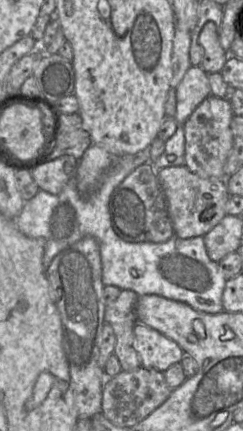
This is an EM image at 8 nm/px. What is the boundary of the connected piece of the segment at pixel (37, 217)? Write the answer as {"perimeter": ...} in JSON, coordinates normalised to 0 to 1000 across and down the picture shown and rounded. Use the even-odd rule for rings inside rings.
{"perimeter":[[[605,350],[560,362],[477,364],[486,369],[432,404],[399,443],[366,455],[342,455],[321,443],[309,408],[235,452],[160,441],[132,462],[99,469],[66,506],[70,529],[115,550],[181,559],[177,610],[189,622],[251,582],[366,548],[407,568],[428,664],[465,661],[498,673],[543,673],[572,687],[658,684],[765,703],[840,726],[914,724],[914,684],[934,650],[897,610],[860,599],[835,548],[745,555],[716,545],[671,564],[535,564],[469,538],[449,485],[465,443],[568,385],[617,378]]]}

